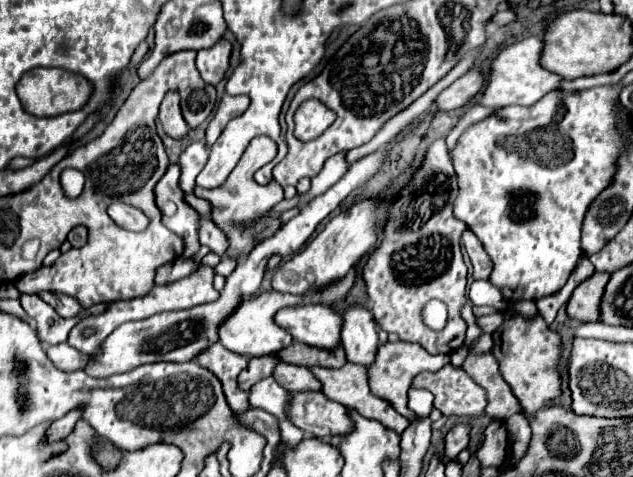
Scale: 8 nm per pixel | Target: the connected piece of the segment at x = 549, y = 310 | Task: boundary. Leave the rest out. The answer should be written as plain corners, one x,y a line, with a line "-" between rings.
567,284
567,286
561,288
559,292
555,292
555,294
547,296
547,298
541,298
541,300
535,302
535,304
537,304
537,310
539,310
539,314
545,318
547,326
553,324
557,310
567,302
569,296
571,296
571,288
569,288
569,284

